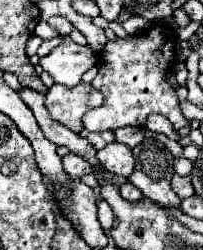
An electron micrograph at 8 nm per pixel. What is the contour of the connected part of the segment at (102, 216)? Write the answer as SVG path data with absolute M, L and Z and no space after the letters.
M104 199L98 201L98 221L100 221L100 225L102 225L102 229L104 229L106 233L108 233L110 227L113 226L114 215L112 209Z

